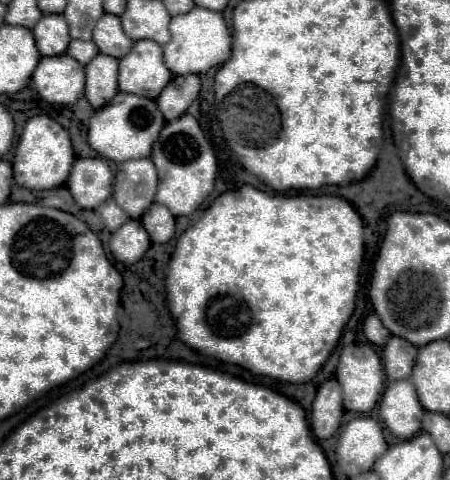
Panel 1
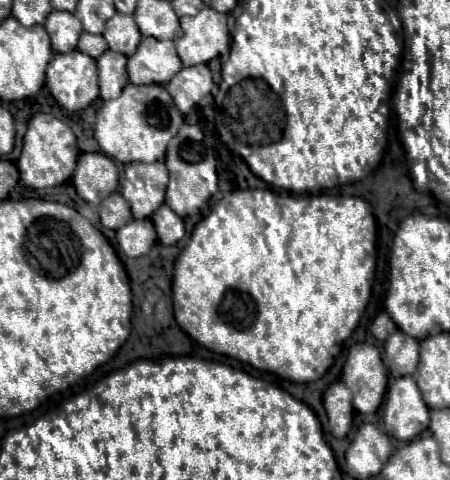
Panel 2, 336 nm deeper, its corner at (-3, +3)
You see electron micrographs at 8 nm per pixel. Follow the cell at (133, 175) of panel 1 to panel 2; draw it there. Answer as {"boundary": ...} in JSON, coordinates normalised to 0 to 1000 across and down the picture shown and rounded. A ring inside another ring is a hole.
{"boundary":[[[291,338],[278,346],[269,404],[291,425],[300,454],[331,454],[362,425],[371,379],[376,367],[362,338]]]}

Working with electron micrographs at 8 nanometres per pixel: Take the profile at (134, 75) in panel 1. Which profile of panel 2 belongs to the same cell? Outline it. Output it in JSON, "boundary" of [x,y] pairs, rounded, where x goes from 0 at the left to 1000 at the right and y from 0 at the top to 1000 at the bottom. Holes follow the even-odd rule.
{"boundary":[[[318,79],[282,129],[287,171],[367,179],[407,142],[384,88]]]}

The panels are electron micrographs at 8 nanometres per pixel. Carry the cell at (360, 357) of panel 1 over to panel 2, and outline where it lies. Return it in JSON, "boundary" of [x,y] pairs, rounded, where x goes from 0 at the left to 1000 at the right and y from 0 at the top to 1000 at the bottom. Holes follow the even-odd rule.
{"boundary":[[[789,717],[776,729],[758,792],[784,817],[793,858],[833,858],[860,813],[860,771],[842,729],[829,717]]]}

